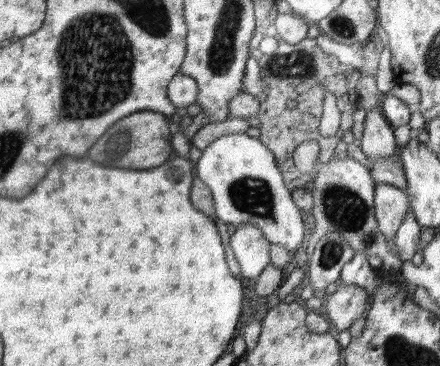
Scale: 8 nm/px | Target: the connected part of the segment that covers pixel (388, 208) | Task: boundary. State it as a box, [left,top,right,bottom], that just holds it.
[374,182,410,241]

